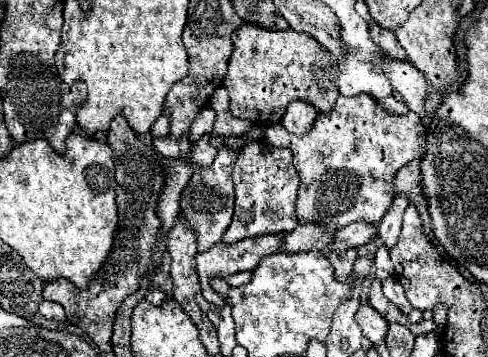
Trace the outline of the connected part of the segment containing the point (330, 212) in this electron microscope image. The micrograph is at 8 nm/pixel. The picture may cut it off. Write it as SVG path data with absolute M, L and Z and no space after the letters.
M355 95L355 97L337 97L333 109L327 113L319 113L311 131L305 135L291 135L283 129L281 123L275 123L265 129L265 139L271 145L279 145L279 141L289 141L285 147L293 153L293 165L299 171L301 187L297 195L297 219L303 221L319 221L325 225L335 225L335 229L345 227L353 221L367 221L379 225L383 215L393 203L395 197L395 173L413 159L421 159L425 155L423 147L425 129L421 119L415 113L395 115L385 111L375 103L371 95Z

